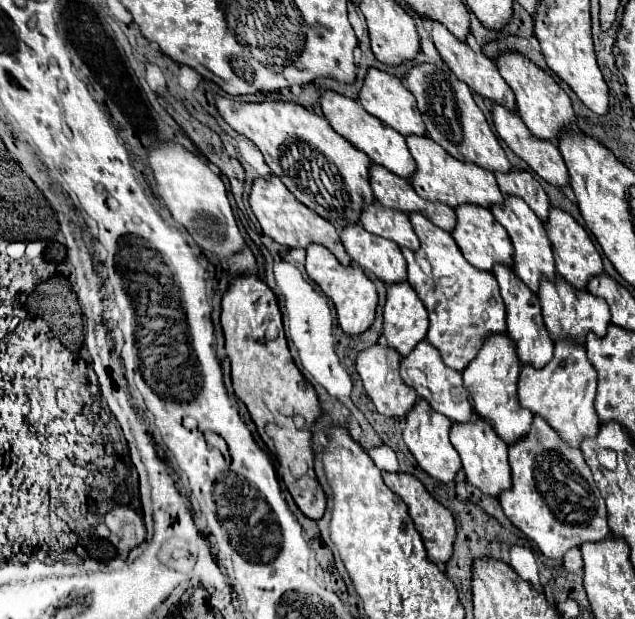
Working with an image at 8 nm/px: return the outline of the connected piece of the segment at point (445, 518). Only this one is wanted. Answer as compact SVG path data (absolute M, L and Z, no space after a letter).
M383 473L385 485L397 493L409 507L409 515L415 523L415 529L421 533L423 545L427 549L427 557L431 563L447 563L451 553L453 553L453 541L455 541L455 521L449 509L445 509L441 503L437 503L427 489L421 485L421 481L417 481L417 477L413 475L405 475L405 473Z

